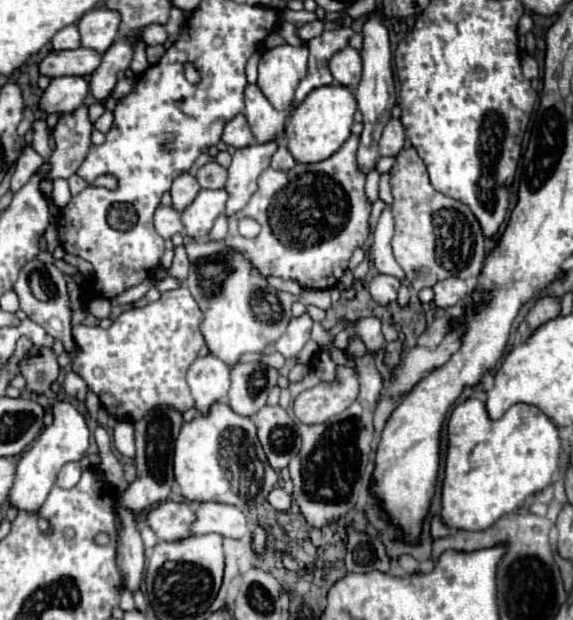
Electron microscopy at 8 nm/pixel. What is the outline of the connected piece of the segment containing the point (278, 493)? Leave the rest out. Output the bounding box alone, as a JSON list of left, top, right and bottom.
[268,488,290,510]

